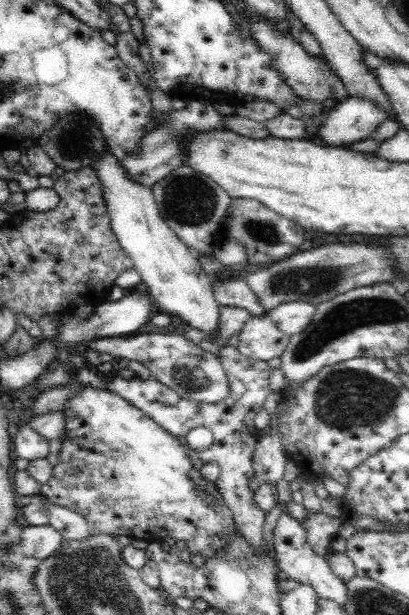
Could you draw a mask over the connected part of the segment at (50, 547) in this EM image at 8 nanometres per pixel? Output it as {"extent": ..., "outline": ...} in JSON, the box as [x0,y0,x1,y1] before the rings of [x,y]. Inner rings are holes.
{"extent":[20,526,63,560],"outline":[[[28,526],[23,528],[20,547],[26,557],[46,560],[62,546],[63,536],[52,526]]]}

